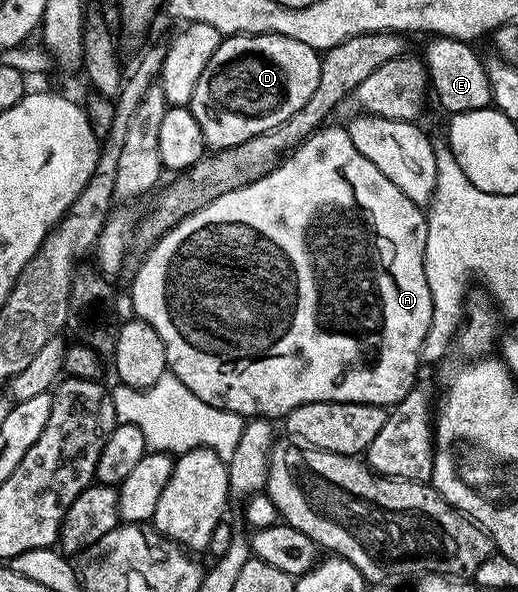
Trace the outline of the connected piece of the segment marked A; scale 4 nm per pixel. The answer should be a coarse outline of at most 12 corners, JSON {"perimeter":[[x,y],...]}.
{"perimeter":[[324,124],[147,251],[132,311],[244,419],[391,408],[425,211]]}

